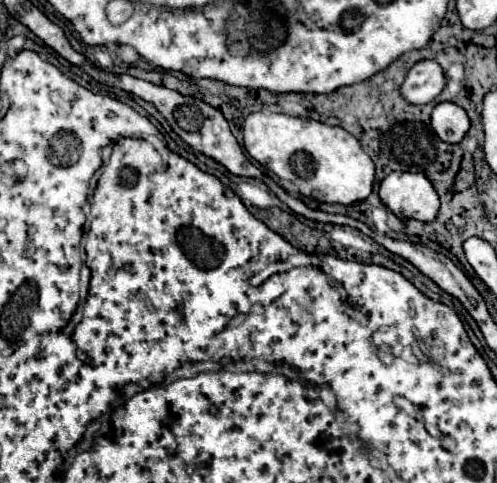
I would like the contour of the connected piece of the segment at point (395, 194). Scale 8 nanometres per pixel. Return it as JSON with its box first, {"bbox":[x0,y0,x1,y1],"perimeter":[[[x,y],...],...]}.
{"bbox":[379,172,439,222],"perimeter":[[[391,172],[381,182],[379,196],[381,196],[383,204],[401,220],[415,218],[415,220],[421,220],[421,222],[431,222],[437,216],[437,206],[439,206],[437,192],[431,186],[431,182],[419,172]]]}

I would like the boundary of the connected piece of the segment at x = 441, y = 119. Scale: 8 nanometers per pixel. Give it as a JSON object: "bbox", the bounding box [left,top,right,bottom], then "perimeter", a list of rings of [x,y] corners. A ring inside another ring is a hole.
{"bbox":[431,102,471,142],"perimeter":[[[441,102],[431,114],[431,126],[443,142],[461,142],[471,128],[471,122],[461,106],[453,102]]]}

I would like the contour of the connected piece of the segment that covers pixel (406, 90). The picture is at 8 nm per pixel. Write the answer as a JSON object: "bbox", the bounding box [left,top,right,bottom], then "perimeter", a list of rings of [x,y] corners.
{"bbox":[401,60,445,104],"perimeter":[[[421,60],[409,72],[401,86],[401,94],[411,104],[427,104],[445,88],[443,68],[435,60]]]}

